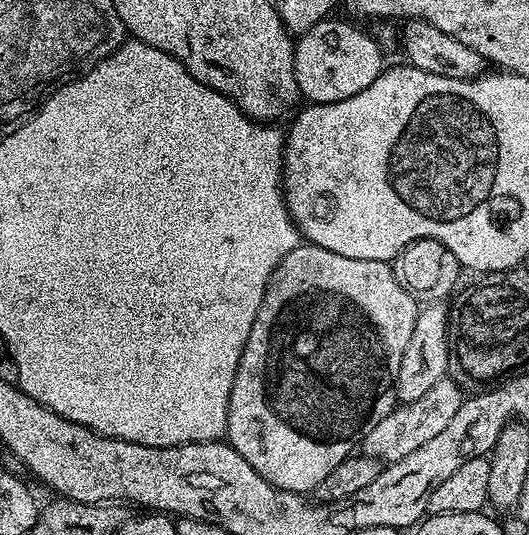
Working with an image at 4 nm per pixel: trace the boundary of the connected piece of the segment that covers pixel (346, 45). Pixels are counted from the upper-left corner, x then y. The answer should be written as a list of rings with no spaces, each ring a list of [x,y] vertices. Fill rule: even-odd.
[[[327,18],[316,26],[312,26],[312,30],[308,30],[303,36],[297,37],[292,53],[292,80],[298,83],[298,88],[307,96],[310,104],[331,104],[332,102],[340,102],[344,98],[352,98],[354,92],[360,90],[368,90],[368,86],[372,86],[372,82],[376,82],[376,78],[384,70],[382,64],[382,52],[379,41],[373,35],[370,36],[366,32],[361,32],[358,28],[353,28],[349,24],[351,21],[334,20],[335,18]]]

